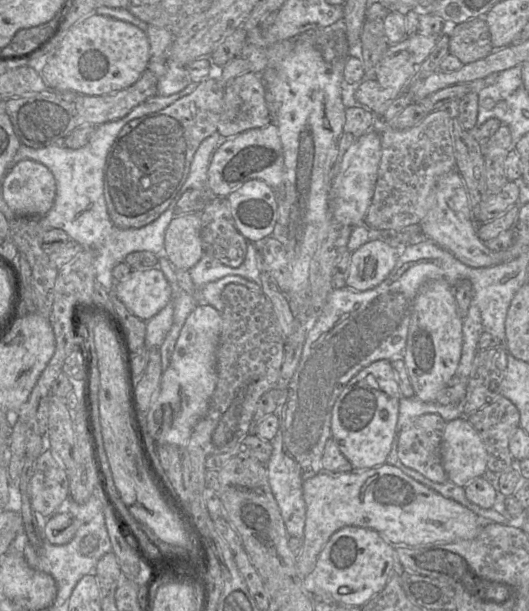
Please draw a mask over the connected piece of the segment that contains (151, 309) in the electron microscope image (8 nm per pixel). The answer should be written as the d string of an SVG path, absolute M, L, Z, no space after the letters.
M158 267L132 270L125 278L115 282L114 290L117 298L128 311L144 321L150 320L160 312L172 299L171 287Z

